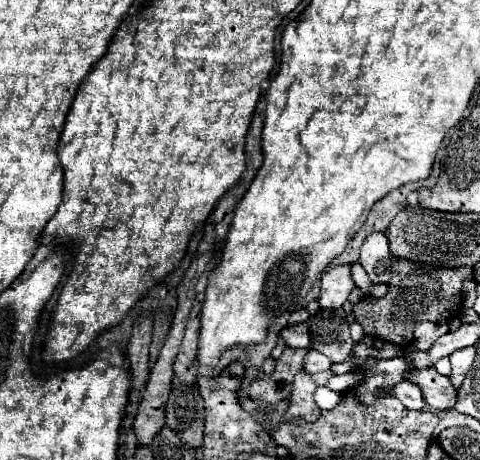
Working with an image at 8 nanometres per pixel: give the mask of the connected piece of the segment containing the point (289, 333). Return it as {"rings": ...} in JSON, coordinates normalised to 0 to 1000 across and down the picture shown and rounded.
{"rings":[[[615,704],[585,717],[585,735],[606,757],[644,757],[644,713],[640,704]]]}

